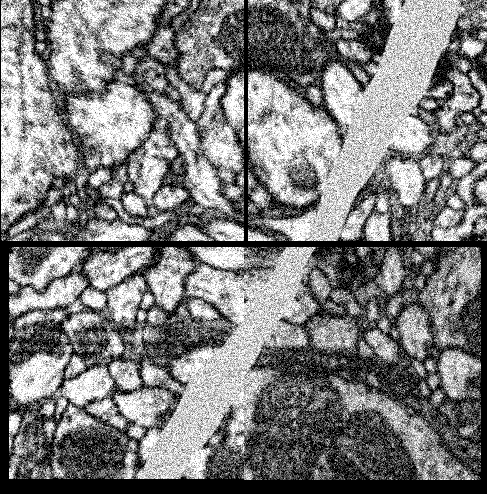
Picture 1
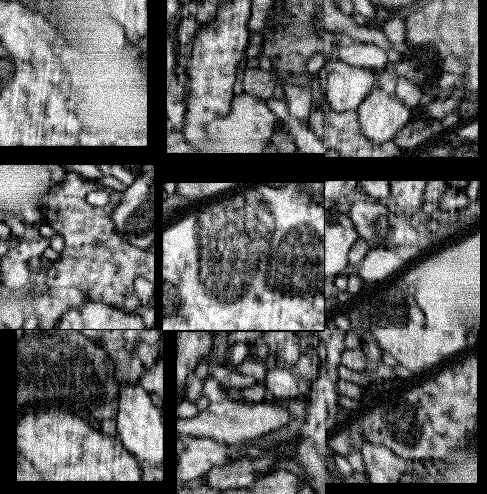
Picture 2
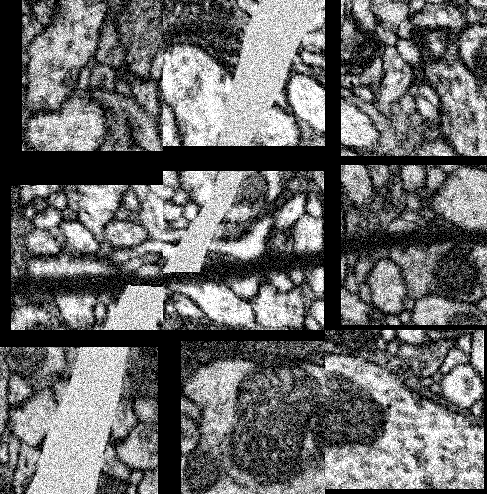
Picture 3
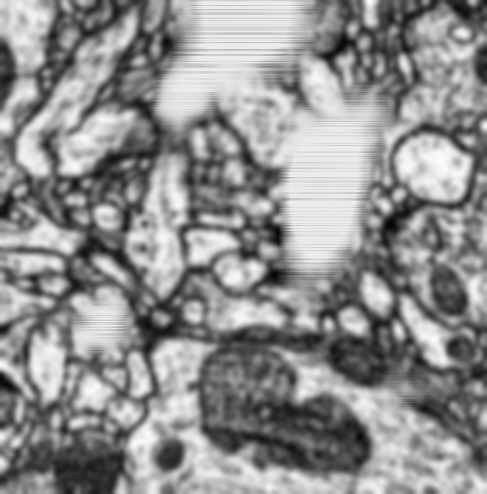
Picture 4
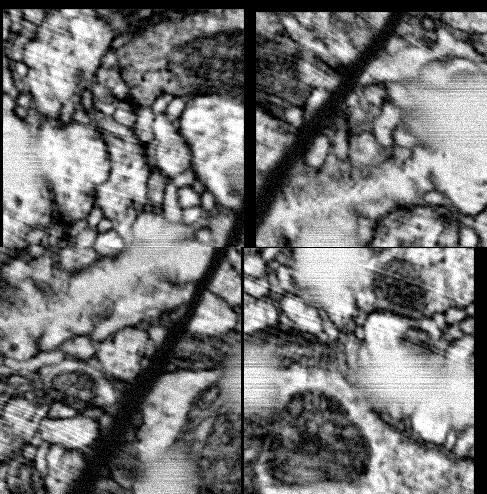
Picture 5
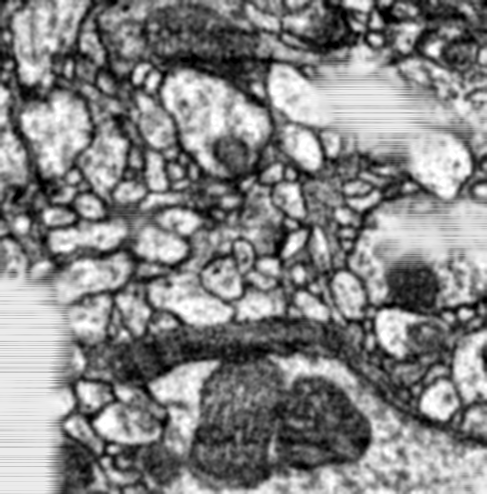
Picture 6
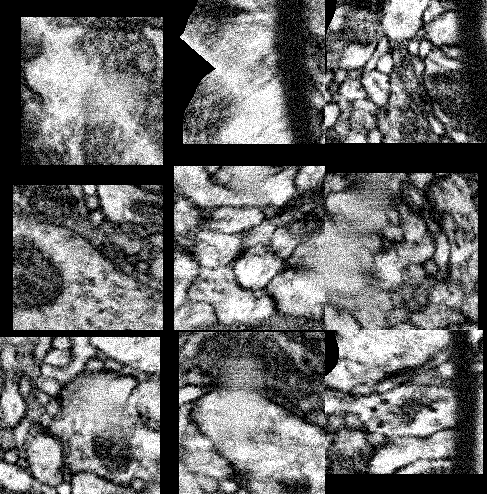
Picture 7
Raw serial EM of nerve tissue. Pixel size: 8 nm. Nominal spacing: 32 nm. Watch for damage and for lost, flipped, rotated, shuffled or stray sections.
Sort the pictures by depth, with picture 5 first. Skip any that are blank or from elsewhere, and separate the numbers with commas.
5, 6, 3, 1, 7, 2, 4

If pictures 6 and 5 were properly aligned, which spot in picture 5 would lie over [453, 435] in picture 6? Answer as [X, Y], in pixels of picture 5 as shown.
[447, 455]

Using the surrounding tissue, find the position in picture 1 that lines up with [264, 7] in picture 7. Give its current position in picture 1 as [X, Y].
[12, 43]

